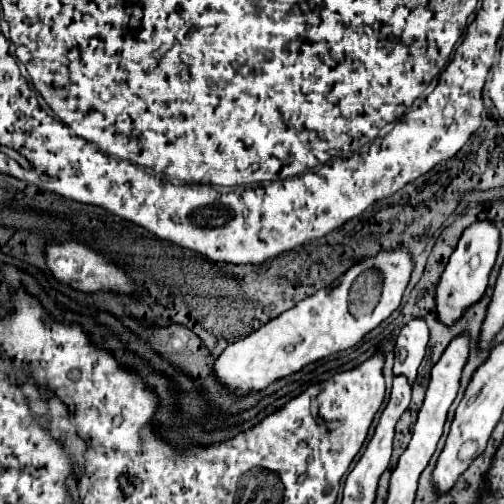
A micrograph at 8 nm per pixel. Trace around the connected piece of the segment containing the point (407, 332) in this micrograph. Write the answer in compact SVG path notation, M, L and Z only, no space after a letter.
M423 319L409 321L397 341L395 341L395 365L393 375L405 375L409 385L413 385L417 377L417 367L425 357L425 347L429 343L429 329Z

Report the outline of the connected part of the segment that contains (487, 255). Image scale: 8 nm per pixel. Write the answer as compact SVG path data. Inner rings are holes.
M477 221L461 235L459 245L453 251L435 291L435 313L443 325L447 327L455 325L463 317L463 313L483 297L489 273L497 259L497 251L499 251L499 231L491 221Z

